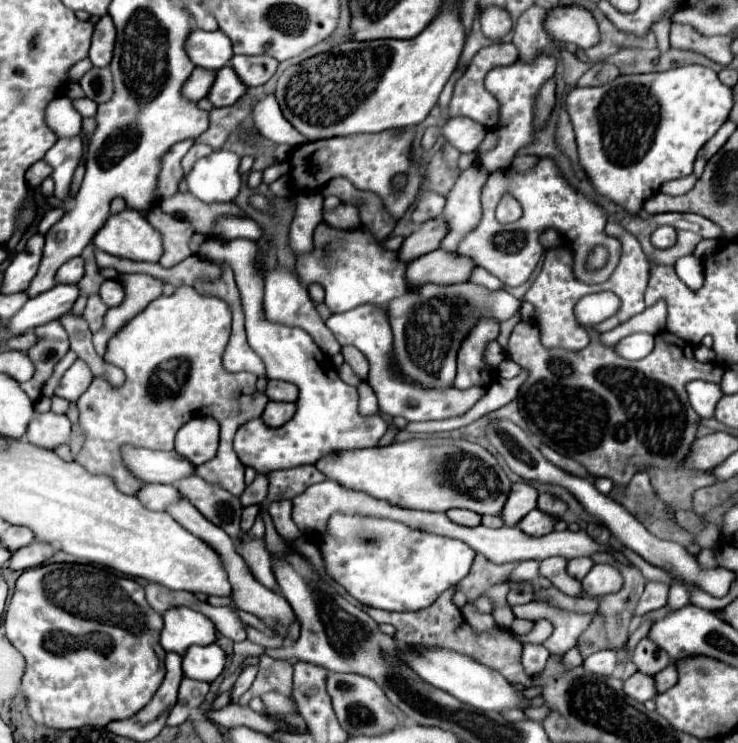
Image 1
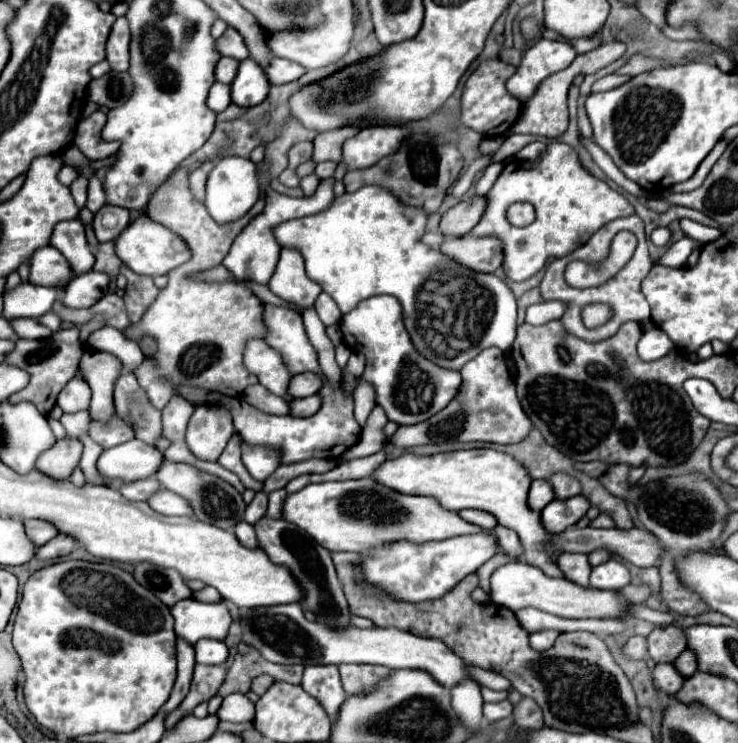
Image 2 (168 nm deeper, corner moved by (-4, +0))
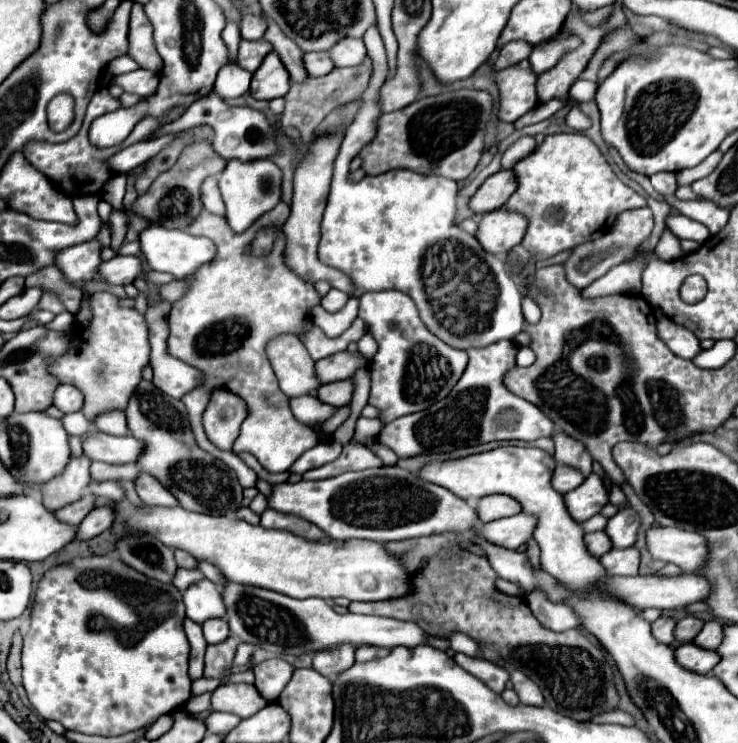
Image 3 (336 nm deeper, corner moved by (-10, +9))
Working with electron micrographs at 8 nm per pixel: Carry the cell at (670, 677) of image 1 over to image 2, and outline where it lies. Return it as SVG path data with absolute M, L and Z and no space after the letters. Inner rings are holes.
M682 651L682 655L678 655L678 659L674 661L674 667L678 667L678 671L684 679L688 679L696 671L698 665L696 665L696 659L694 659L692 651Z

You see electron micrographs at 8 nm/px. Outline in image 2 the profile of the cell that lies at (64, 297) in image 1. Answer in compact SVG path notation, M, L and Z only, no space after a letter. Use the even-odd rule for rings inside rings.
M88 271L82 275L74 275L70 283L64 287L64 295L60 297L60 303L70 309L82 309L92 307L108 287L108 275L98 271Z

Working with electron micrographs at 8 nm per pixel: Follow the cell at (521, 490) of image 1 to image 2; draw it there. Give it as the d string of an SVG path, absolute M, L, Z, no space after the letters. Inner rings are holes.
M534 479L528 491L528 507L534 511L542 511L550 501L554 501L554 493L548 481Z

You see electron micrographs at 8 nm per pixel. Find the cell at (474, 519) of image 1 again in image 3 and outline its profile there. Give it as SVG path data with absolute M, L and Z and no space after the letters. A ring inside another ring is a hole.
M492 494L492 496L484 496L478 502L478 518L482 522L492 522L498 518L506 518L506 516L514 516L520 512L520 504L506 494Z

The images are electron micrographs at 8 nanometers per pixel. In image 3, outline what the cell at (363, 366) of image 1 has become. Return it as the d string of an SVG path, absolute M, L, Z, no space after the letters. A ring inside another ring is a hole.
M358 418L358 422L356 422L356 432L354 432L354 436L352 436L350 442L366 444L368 438L374 438L374 436L380 434L382 426L384 426L384 424L382 424L378 418L368 418L368 420L366 420L366 418Z

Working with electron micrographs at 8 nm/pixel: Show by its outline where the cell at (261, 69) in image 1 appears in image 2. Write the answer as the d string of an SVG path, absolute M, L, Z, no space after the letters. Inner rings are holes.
M272 57L268 61L266 67L262 67L266 77L270 79L272 85L280 85L280 83L290 83L294 79L298 79L302 73L306 73L306 69L294 61L288 59L280 59L280 57Z

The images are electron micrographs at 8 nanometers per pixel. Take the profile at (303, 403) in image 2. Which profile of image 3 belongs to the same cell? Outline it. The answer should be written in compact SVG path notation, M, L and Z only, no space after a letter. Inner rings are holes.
M350 378L346 380L338 380L338 382L330 382L330 384L322 384L318 390L318 398L326 404L332 406L348 406L354 394L354 382Z

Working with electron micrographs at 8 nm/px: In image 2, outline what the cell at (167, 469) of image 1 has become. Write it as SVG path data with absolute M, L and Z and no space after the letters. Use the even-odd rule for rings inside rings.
M130 439L102 451L96 467L106 477L118 477L124 483L132 483L154 477L158 467L162 465L162 459L164 455L152 445L142 443L140 439Z

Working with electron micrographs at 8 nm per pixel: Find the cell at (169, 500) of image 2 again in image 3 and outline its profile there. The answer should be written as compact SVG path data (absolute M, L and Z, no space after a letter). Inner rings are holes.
M138 474L138 478L134 480L134 488L136 494L140 496L140 500L148 506L168 506L174 508L178 502L176 498L164 488L160 486L160 482L156 482L156 478L152 478L150 474Z

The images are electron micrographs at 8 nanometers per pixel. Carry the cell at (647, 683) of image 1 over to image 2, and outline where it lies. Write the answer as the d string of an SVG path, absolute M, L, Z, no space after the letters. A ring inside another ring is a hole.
M658 663L652 671L652 685L664 695L672 697L682 687L682 681L684 679L678 675L672 663Z

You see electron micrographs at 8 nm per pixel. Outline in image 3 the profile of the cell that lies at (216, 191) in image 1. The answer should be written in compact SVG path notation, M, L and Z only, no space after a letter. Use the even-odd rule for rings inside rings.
M230 160L220 174L218 186L226 204L226 220L230 228L240 234L282 200L282 170L272 160Z

